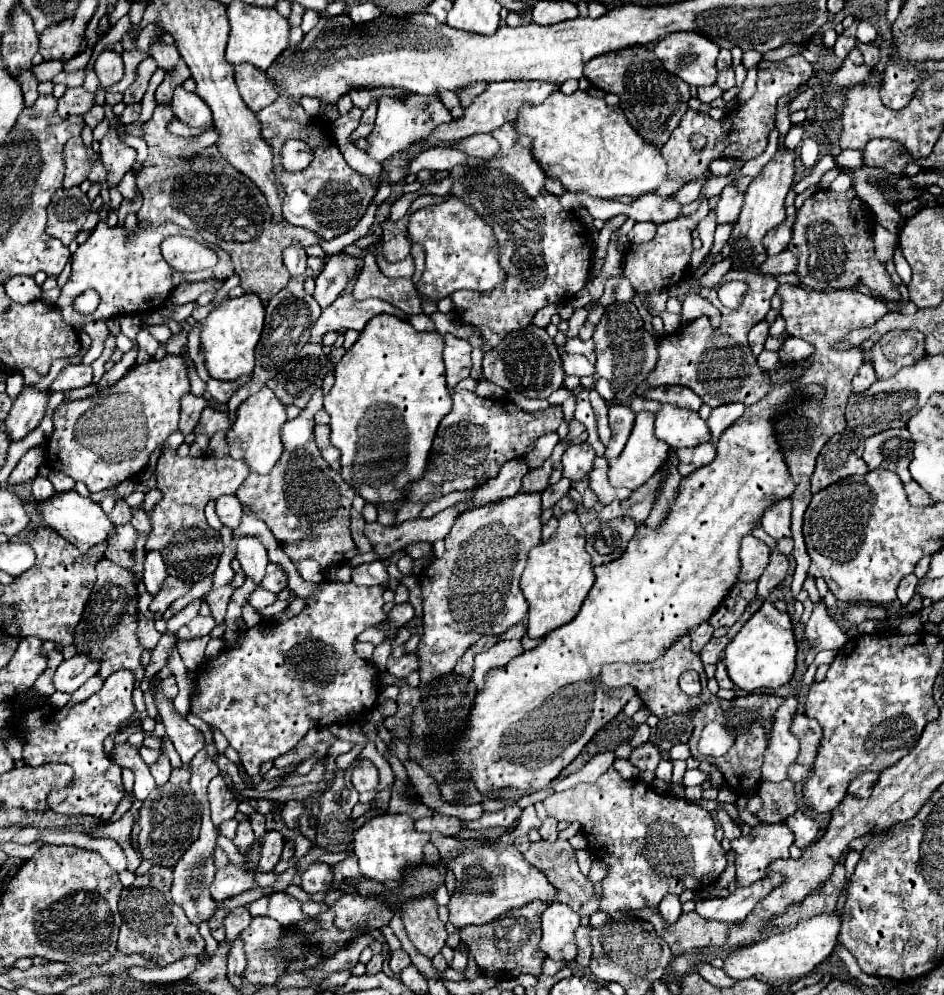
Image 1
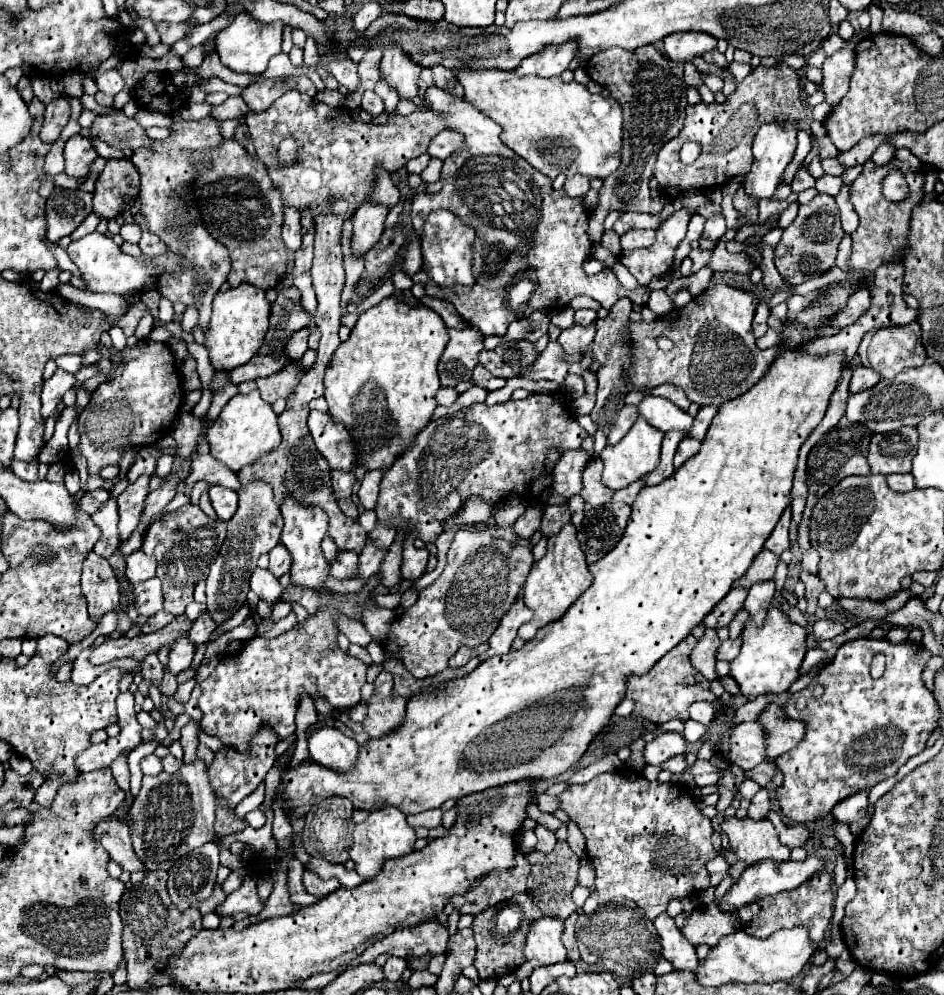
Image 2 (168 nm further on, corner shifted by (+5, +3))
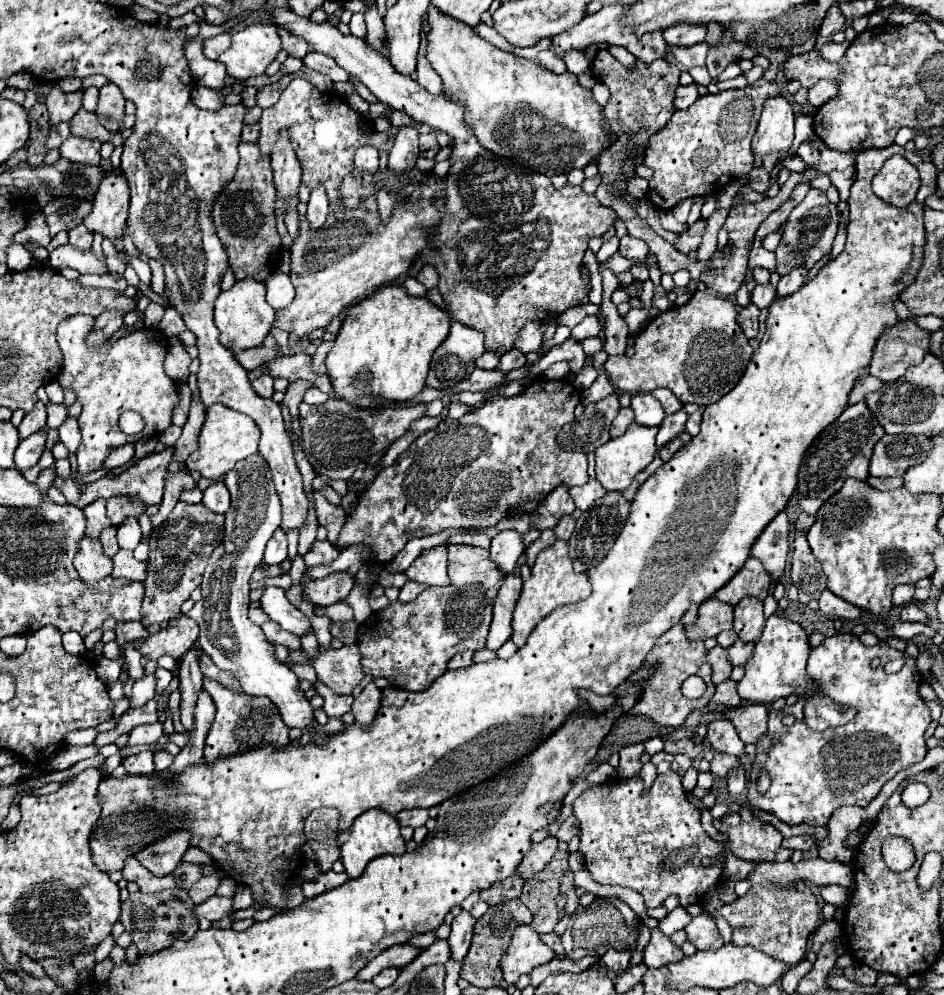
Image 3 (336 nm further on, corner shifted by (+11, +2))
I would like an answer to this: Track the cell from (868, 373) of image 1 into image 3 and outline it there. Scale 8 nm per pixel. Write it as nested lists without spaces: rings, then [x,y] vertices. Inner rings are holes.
[[[869,373],[863,375],[863,377],[855,383],[855,387],[853,387],[853,391],[851,391],[851,395],[849,395],[849,403],[853,405],[853,403],[863,401],[871,391],[877,391],[881,385],[883,385],[881,379],[873,377],[873,375],[869,375]]]

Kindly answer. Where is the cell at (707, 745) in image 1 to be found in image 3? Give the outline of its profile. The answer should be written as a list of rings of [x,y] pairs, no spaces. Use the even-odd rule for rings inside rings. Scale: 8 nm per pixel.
[[[713,719],[707,723],[707,737],[705,737],[713,749],[719,753],[729,753],[729,755],[741,755],[745,743],[741,743],[733,723],[727,719]]]

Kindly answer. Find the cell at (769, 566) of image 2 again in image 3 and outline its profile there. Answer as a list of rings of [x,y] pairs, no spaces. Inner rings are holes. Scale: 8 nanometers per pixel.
[[[749,557],[745,565],[737,571],[737,575],[733,575],[733,579],[725,587],[721,587],[721,591],[717,591],[715,597],[733,607],[745,597],[755,597],[763,601],[767,597],[769,585],[771,585],[769,575],[765,575],[765,569],[761,567],[761,563]]]

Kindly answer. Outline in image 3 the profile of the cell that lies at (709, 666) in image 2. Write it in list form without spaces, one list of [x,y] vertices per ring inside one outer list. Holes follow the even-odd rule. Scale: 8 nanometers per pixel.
[[[719,645],[713,647],[707,653],[707,659],[709,659],[711,667],[713,667],[713,683],[715,685],[719,685],[719,683],[723,683],[723,681],[727,681],[731,677],[733,665],[731,665],[731,661],[727,657],[727,651],[723,647],[719,647]]]

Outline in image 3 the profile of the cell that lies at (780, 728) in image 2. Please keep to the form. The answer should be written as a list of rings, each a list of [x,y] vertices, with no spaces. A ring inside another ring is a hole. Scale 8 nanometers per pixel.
[[[745,703],[741,707],[725,709],[725,719],[729,719],[743,743],[757,743],[759,737],[767,731],[769,709],[761,703]]]

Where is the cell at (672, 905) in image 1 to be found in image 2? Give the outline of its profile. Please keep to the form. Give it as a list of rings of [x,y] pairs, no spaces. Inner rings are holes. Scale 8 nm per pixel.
[[[663,912],[655,918],[655,928],[661,938],[663,956],[677,968],[677,970],[691,970],[695,972],[699,966],[699,958],[695,954],[695,948],[683,938],[681,930],[675,926],[675,920]]]

